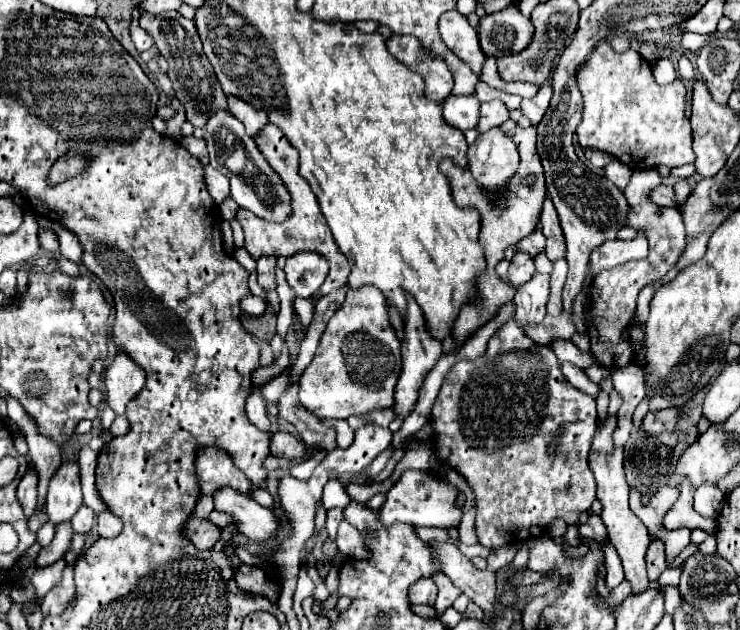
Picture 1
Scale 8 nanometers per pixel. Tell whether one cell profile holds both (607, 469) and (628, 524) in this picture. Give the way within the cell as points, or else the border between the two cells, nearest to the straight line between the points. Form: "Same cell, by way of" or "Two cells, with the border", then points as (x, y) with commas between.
Same cell, by way of (606, 501)

